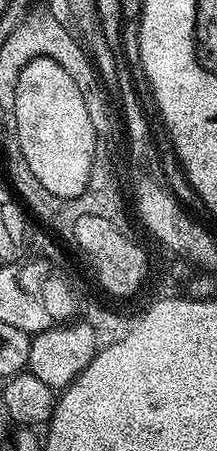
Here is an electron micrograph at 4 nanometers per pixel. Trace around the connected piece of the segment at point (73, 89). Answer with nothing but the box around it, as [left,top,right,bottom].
[16,57,96,199]

